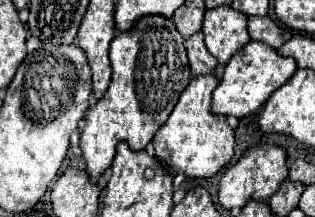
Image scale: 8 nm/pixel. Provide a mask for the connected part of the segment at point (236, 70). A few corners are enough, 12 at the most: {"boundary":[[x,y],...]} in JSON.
{"boundary":[[249,41],[231,57],[213,115],[255,113],[297,65]]}

